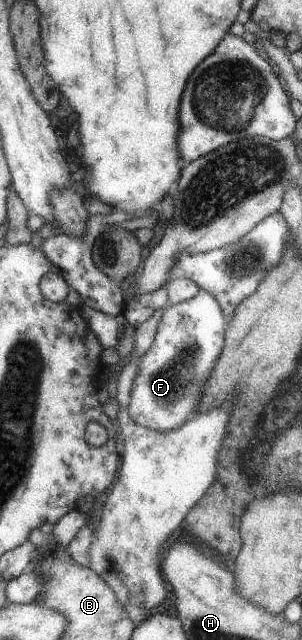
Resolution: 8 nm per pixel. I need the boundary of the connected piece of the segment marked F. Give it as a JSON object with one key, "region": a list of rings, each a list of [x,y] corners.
{"region":[[[202,289],[194,298],[164,310],[150,350],[137,362],[138,372],[130,391],[128,414],[138,426],[170,432],[190,419],[190,414],[196,410],[200,390],[204,390],[200,384],[212,374],[216,358],[224,350],[226,329],[222,307],[212,294]]]}

